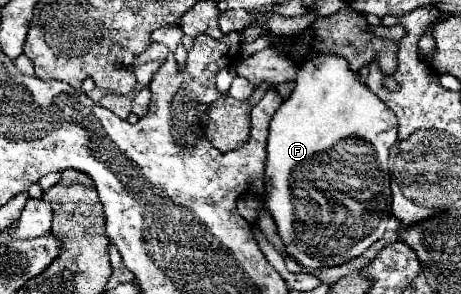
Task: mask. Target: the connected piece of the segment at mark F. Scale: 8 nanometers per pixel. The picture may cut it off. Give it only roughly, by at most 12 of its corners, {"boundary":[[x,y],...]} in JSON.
{"boundary":[[316,53],[270,121],[266,209],[306,267],[392,215],[394,111]]}

